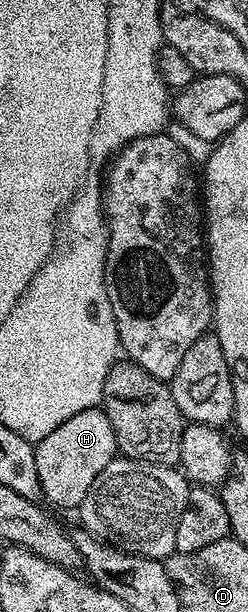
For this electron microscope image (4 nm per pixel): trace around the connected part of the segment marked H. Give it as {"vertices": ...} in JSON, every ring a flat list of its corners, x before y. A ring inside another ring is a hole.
{"vertices":[[101,407,80,410,80,414,73,413,72,418,59,420,52,434,41,437,34,444,36,474,40,478,42,496,58,508,78,509,84,498,88,498,88,490,92,482,96,482,100,470,118,455,112,422,108,422]]}

